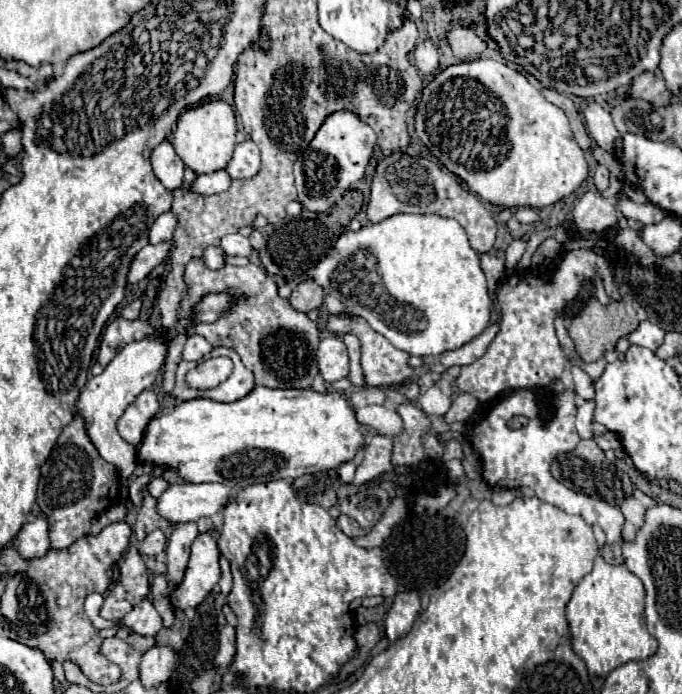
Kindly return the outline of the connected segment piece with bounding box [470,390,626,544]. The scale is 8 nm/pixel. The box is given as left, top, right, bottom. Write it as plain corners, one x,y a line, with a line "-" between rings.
514,390
500,398
494,408
488,412
488,416
472,430
470,442
478,450
482,462
482,476
484,480
494,488
522,488
528,486
536,492
536,496
544,502
550,502
568,514
582,516
588,524
598,524
604,534
606,542
614,544
622,540
622,528
624,528
624,514
618,506
610,506
604,500
596,500
584,494
576,494
568,490
564,484
556,482
550,474
550,464
560,452
570,452
578,446
580,436
574,428
576,420
576,406
574,406
574,392
560,392
554,397
555,414
544,424
538,418
538,406
536,396
530,390

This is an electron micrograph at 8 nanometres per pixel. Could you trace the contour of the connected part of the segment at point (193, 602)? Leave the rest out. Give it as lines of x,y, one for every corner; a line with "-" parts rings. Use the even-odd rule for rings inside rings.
206,530
194,540
184,580
180,588
176,588
170,596
172,604
180,610
186,610
188,606
196,608
218,584
222,574
222,570
218,568
218,536
218,530

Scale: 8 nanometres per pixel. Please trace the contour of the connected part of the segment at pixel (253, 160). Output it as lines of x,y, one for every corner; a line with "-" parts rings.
246,140
236,146
234,156
230,164
226,166
226,172
230,178
254,178
260,170
260,150
252,140

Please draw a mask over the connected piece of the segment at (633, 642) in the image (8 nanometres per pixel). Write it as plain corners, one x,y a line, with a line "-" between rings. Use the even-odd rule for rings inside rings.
600,556
596,558
594,570
580,580
566,606
574,652
586,662
590,674
606,678
608,672
626,662
646,660
656,654
658,640
648,632
644,602
646,590
638,576
626,566
614,566

